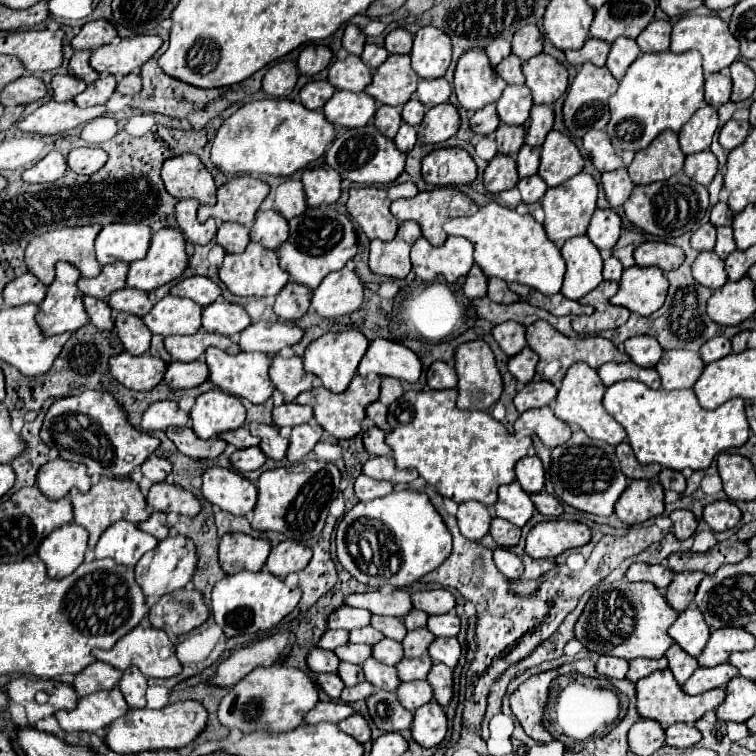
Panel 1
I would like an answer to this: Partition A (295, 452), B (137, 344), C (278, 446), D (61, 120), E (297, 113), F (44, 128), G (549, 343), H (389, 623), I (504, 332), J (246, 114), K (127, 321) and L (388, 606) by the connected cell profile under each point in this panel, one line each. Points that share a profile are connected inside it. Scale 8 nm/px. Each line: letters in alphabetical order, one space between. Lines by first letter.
A
B K
C
D F
E J
G
H
I
L

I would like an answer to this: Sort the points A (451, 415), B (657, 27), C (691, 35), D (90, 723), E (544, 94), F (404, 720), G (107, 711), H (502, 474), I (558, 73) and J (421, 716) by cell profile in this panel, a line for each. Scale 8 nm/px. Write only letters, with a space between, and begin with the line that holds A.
A H
B
C
D G
E I
F
J

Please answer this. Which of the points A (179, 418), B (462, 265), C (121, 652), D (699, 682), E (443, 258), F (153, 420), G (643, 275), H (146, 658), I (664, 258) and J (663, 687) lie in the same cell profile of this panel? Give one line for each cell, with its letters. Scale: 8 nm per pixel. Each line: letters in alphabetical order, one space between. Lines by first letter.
A F
B E
C H
D
G
I
J

